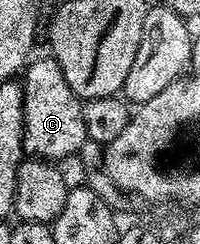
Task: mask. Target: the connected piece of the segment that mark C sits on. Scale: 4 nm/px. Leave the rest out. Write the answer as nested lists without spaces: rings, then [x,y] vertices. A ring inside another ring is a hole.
[[[51,57],[45,59],[33,58],[27,64],[22,75],[22,86],[24,89],[24,149],[29,156],[49,161],[61,161],[67,155],[75,156],[79,152],[84,140],[88,138],[86,127],[82,125],[81,100],[66,85],[66,77],[62,77],[62,69],[58,61]]]

